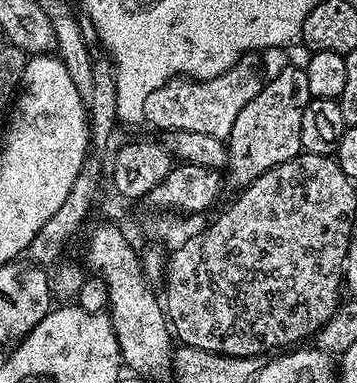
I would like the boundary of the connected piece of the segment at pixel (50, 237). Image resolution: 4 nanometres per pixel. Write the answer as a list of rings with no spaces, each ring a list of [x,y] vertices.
[[[96,58],[92,65],[93,86],[91,95],[86,104],[88,106],[89,122],[91,124],[91,145],[90,153],[82,163],[81,173],[77,175],[77,180],[73,181],[73,186],[69,189],[69,194],[65,197],[65,202],[49,217],[33,237],[33,241],[27,250],[28,258],[38,266],[49,266],[48,264],[59,258],[67,241],[76,233],[77,229],[86,219],[91,207],[95,203],[95,198],[99,195],[99,181],[101,175],[105,173],[106,163],[112,158],[113,146],[111,139],[115,131],[115,119],[120,118],[117,109],[117,85],[115,84],[115,64],[110,58]]]

